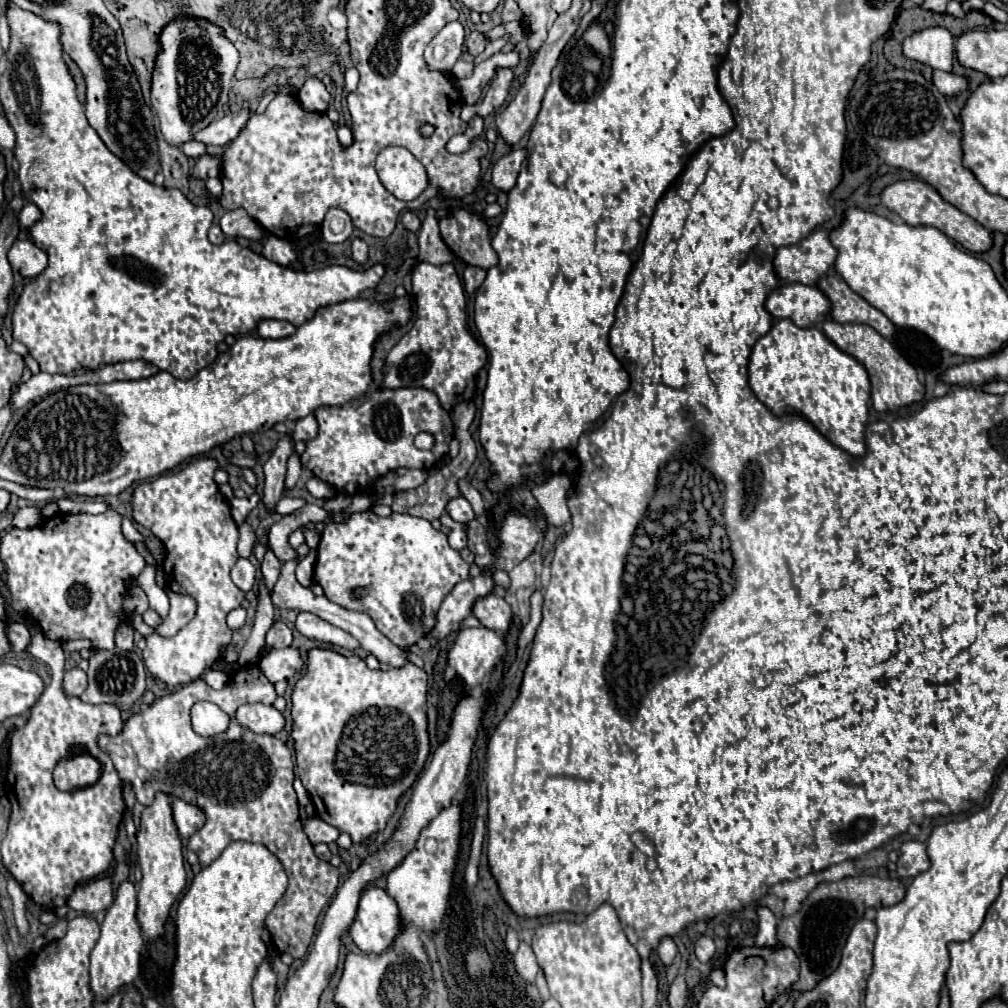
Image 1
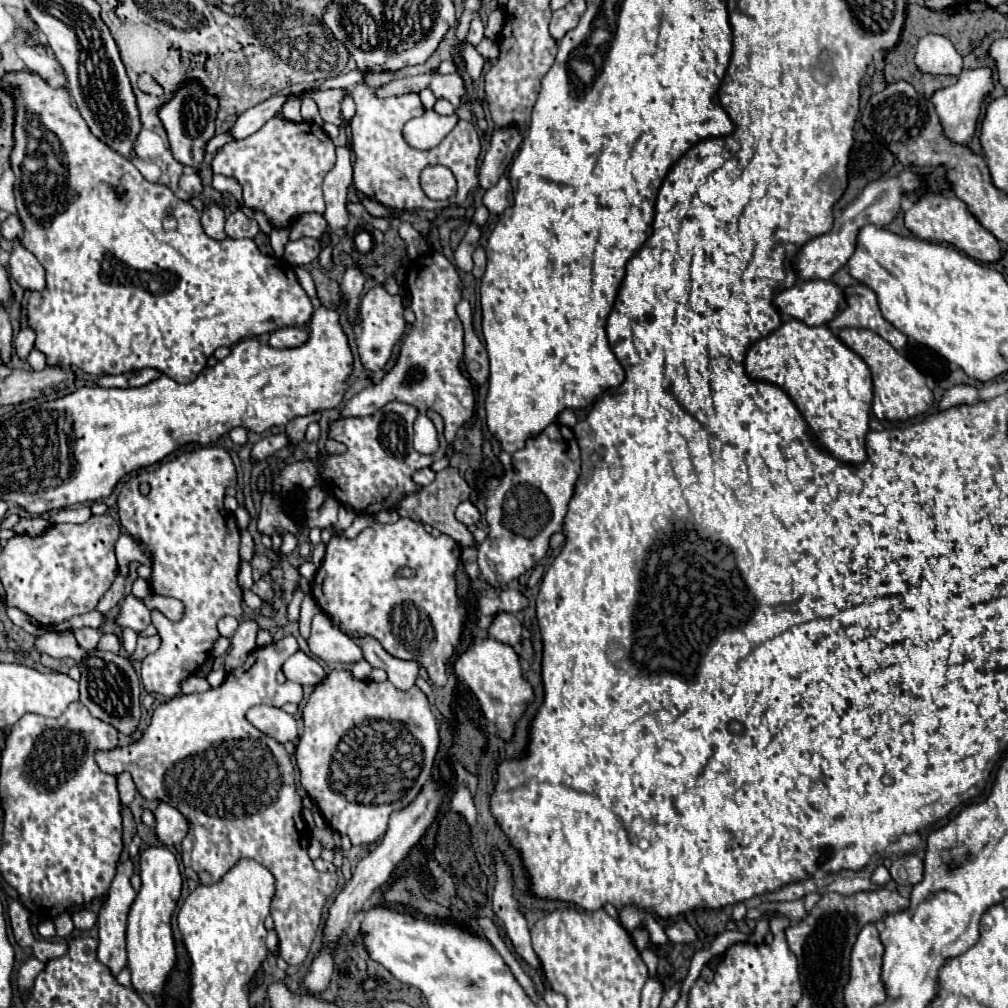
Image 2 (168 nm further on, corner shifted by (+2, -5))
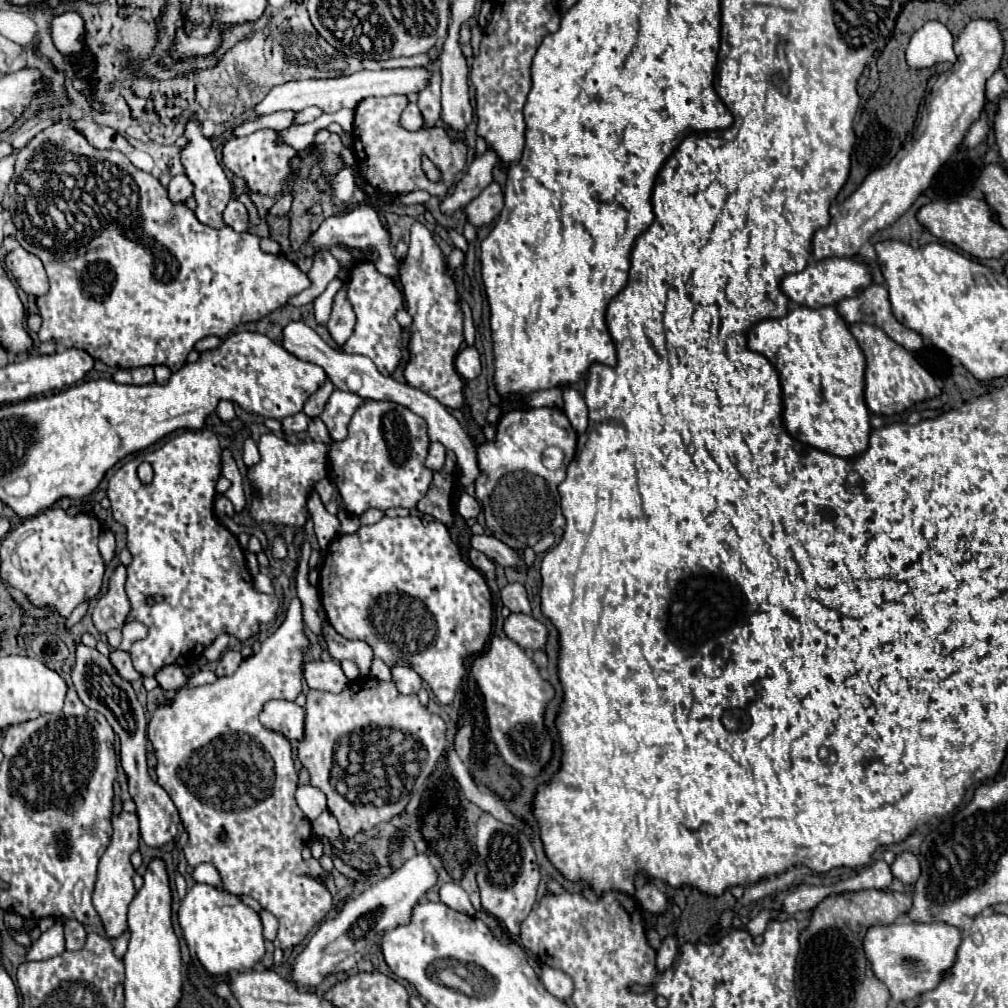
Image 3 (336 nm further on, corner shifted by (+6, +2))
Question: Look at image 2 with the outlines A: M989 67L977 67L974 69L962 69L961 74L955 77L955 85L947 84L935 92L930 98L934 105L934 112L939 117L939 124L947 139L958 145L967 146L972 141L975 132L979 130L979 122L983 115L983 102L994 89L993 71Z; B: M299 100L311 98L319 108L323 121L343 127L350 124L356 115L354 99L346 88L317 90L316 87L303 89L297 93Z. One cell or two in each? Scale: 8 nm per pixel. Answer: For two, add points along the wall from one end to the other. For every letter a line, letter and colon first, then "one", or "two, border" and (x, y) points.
A: one
B: two, border (350, 94), (341, 102), (341, 116), (347, 124)

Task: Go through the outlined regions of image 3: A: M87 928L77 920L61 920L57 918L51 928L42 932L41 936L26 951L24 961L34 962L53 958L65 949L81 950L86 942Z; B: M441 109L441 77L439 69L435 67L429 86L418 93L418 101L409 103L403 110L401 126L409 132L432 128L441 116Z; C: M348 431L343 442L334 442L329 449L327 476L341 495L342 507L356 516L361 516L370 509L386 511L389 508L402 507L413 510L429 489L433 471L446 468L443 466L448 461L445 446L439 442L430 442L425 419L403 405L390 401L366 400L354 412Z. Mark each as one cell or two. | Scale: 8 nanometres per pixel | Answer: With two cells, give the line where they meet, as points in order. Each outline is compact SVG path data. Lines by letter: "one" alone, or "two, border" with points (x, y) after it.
A: two, border (63, 920), (63, 938), (66, 948)
B: two, border (416, 103), (424, 120), (424, 128)
C: two, border (430, 442), (423, 464), (432, 471)

